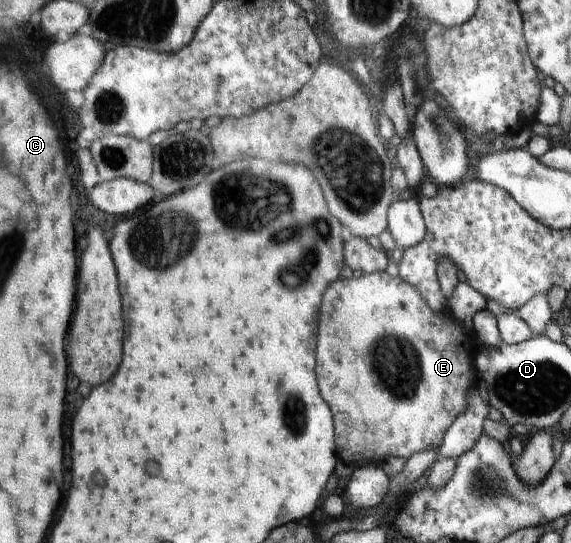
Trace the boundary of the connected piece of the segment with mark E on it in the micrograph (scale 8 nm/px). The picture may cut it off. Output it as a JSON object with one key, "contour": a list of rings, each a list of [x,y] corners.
{"contour":[[[383,271],[382,273],[360,273],[351,279],[338,278],[325,289],[323,305],[321,305],[321,319],[319,319],[319,341],[317,341],[317,381],[325,403],[329,405],[333,419],[335,419],[335,447],[339,457],[347,463],[384,463],[388,457],[411,458],[415,453],[427,451],[431,447],[439,447],[443,442],[447,429],[453,421],[467,409],[467,395],[471,389],[478,385],[479,374],[476,356],[481,349],[480,338],[474,331],[467,331],[459,317],[455,317],[444,306],[442,311],[433,311],[419,295],[419,291],[403,281],[400,276],[393,277]]]}

